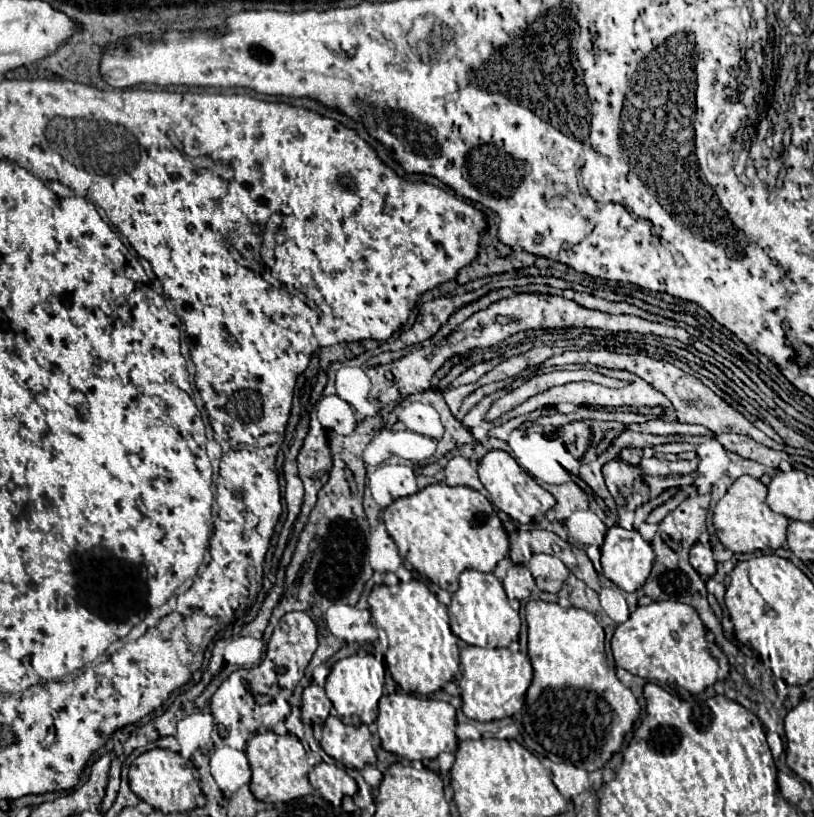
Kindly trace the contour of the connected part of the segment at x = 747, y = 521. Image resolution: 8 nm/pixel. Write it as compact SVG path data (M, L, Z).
M751 476L737 478L727 494L717 502L713 510L713 524L717 530L717 536L725 548L731 552L751 554L751 552L763 552L763 550L777 550L787 540L787 526L789 518L783 514L775 514L767 502L767 486Z

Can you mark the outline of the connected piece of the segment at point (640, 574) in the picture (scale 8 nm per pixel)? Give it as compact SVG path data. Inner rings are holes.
M613 526L605 534L605 542L601 546L601 566L603 566L603 576L609 578L615 586L619 586L625 592L635 592L645 584L649 578L651 566L653 566L653 548L649 542L641 538L637 530L625 530L621 526Z

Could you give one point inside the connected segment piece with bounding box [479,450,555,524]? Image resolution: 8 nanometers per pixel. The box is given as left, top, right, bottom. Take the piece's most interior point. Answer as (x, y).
(511, 489)

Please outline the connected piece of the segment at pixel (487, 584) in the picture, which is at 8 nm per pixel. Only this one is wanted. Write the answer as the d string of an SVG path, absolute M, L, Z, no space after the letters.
M465 570L459 576L459 590L451 596L448 606L449 626L457 638L465 644L485 646L485 648L507 648L519 638L521 618L509 606L503 584L495 574L483 574L477 570Z

